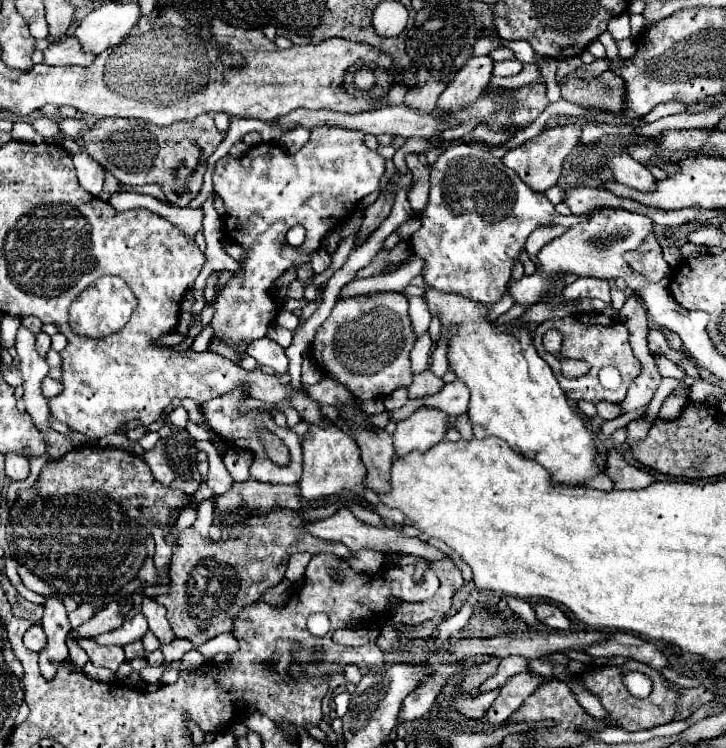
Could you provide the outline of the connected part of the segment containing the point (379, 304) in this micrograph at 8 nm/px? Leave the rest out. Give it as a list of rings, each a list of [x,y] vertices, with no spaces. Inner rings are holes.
[[[374,293],[338,299],[330,317],[318,327],[310,353],[326,375],[350,389],[358,401],[388,397],[394,389],[412,383],[410,351],[414,333],[408,317],[408,299],[400,293]]]

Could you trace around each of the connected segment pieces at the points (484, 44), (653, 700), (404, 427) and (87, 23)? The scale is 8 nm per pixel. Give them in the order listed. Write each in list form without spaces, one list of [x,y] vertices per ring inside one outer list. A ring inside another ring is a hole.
[[[478,37],[474,41],[474,47],[472,47],[472,57],[478,57],[478,55],[488,55],[492,49],[500,47],[502,41],[496,39],[496,37]]]
[[[628,661],[626,665],[614,665],[614,667],[596,667],[596,669],[590,669],[588,673],[584,673],[582,679],[586,679],[586,687],[590,687],[590,691],[596,691],[596,695],[602,699],[602,705],[610,711],[610,719],[614,719],[614,723],[618,723],[626,731],[652,729],[652,727],[670,723],[674,719],[678,693],[674,693],[672,689],[668,689],[664,685],[666,679],[658,673],[658,669],[652,669],[652,667],[648,667],[648,665],[640,663],[640,661]],[[628,671],[640,671],[640,673],[650,677],[652,693],[646,699],[636,699],[636,697],[632,697],[628,693],[626,685],[622,683],[622,677]]]
[[[418,409],[410,419],[396,425],[392,435],[396,457],[404,457],[412,451],[428,451],[440,443],[448,431],[450,419],[442,411]]]
[[[102,3],[78,23],[74,35],[80,41],[82,51],[100,55],[130,33],[140,17],[138,13],[138,3]]]

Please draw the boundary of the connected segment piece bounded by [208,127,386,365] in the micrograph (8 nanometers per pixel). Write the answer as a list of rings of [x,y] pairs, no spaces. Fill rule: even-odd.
[[[314,129],[310,131],[310,141],[296,153],[288,155],[284,151],[278,151],[278,145],[262,143],[252,149],[248,149],[242,157],[222,157],[216,163],[214,169],[214,191],[224,201],[226,207],[226,233],[228,237],[244,249],[244,259],[240,261],[240,269],[234,273],[234,277],[216,291],[216,299],[210,305],[214,309],[214,317],[210,321],[210,327],[214,331],[212,343],[208,345],[208,351],[214,351],[232,363],[240,363],[240,359],[246,353],[248,343],[254,339],[262,339],[268,333],[270,323],[276,321],[278,315],[278,299],[270,291],[274,287],[274,281],[286,273],[292,267],[300,267],[302,263],[310,263],[310,253],[314,253],[324,235],[332,231],[346,215],[352,213],[352,207],[362,201],[372,191],[378,191],[378,183],[386,171],[384,157],[376,151],[370,151],[362,143],[362,131],[350,131],[350,129]],[[294,225],[302,225],[306,229],[306,241],[300,247],[290,247],[286,241],[288,229]]]

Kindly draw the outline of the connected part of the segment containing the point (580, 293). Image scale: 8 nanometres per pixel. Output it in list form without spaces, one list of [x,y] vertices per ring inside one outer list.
[[[582,277],[570,285],[566,285],[566,289],[562,291],[566,301],[572,299],[602,299],[610,305],[610,289],[608,289],[608,281],[604,279],[592,279],[592,277]]]

